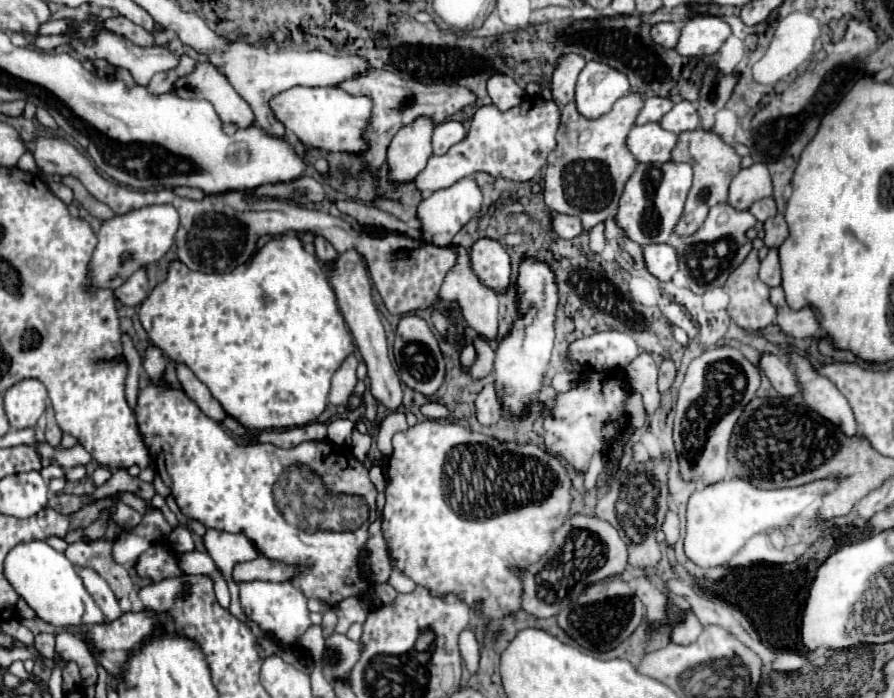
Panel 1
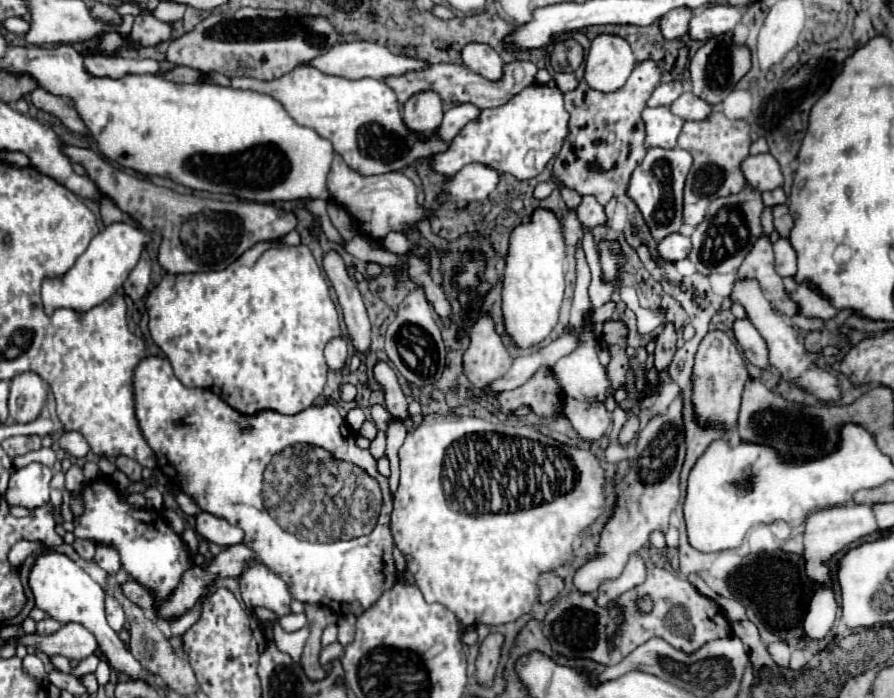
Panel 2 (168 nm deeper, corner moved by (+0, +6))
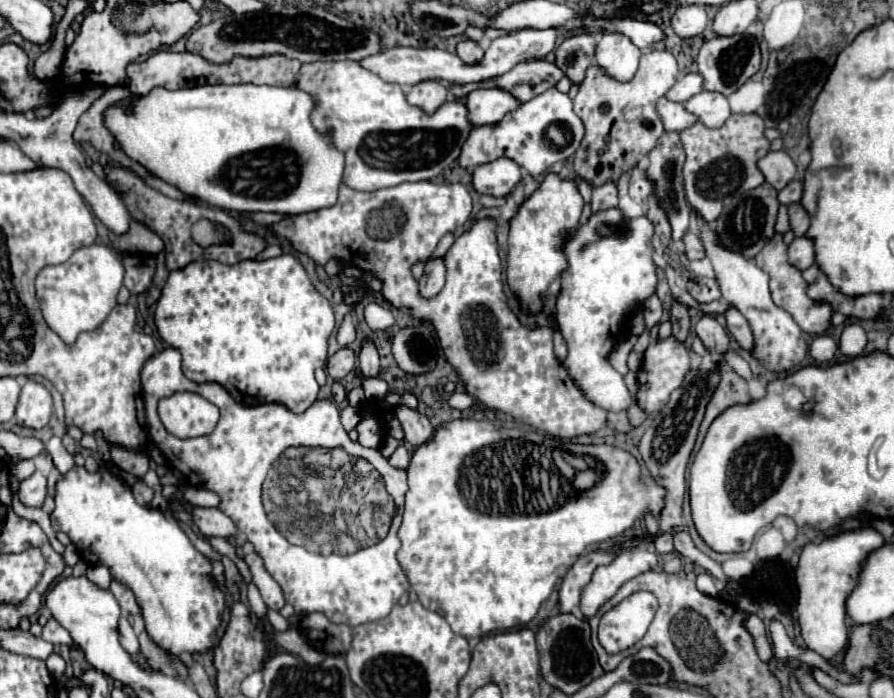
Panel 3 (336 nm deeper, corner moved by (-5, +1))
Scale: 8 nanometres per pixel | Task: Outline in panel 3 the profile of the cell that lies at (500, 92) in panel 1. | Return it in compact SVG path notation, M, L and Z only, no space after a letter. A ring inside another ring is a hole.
M463 40L457 44L457 56L465 62L465 64L479 64L479 60L483 58L483 50L477 42L473 40Z

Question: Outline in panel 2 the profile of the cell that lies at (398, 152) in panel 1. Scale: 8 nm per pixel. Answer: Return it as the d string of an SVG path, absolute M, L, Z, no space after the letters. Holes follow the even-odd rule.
M418 91L404 103L404 119L412 131L432 135L442 123L442 99L436 91Z

